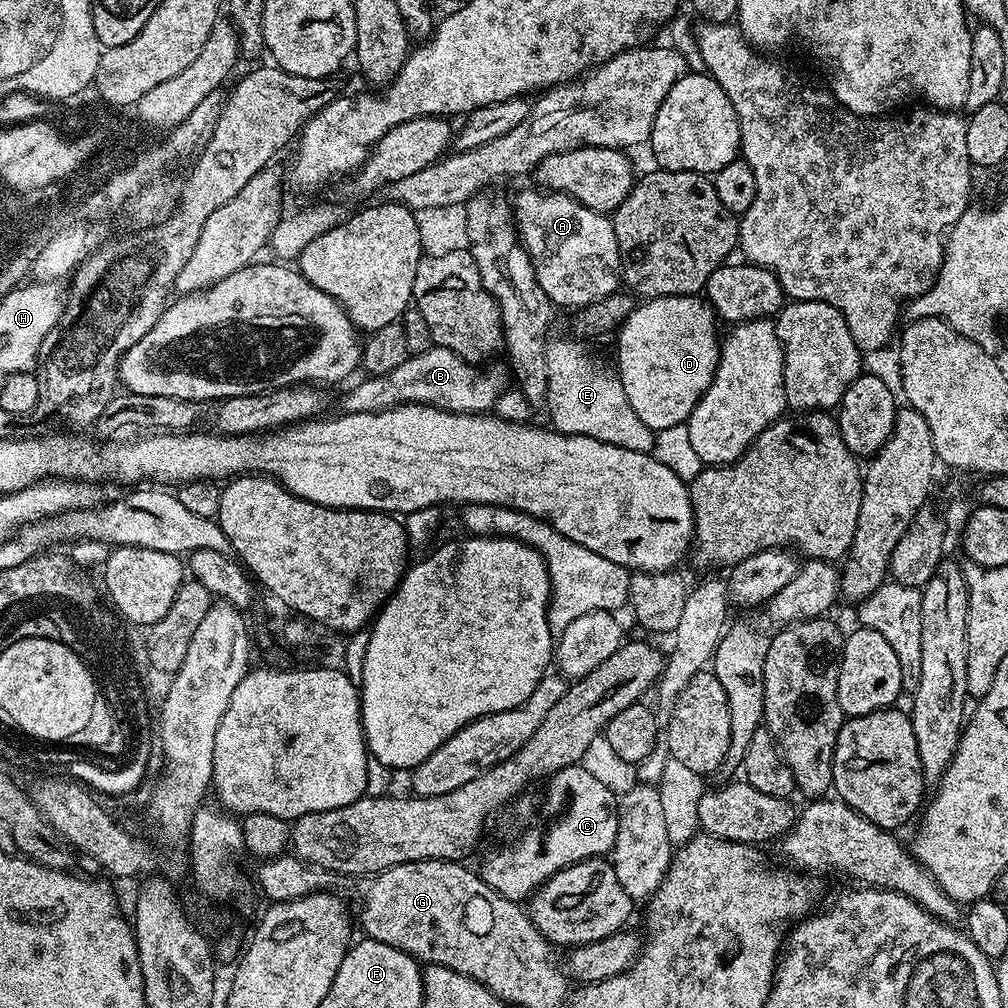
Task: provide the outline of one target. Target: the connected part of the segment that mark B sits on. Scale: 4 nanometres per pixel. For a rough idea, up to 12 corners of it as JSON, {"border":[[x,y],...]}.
{"border":[[435,346],[364,378],[341,413],[429,404],[487,413],[509,387],[500,368]]}

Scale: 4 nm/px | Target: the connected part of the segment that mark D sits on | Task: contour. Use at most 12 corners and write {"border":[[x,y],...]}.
{"border":[[707,299],[637,303],[615,367],[634,414],[678,427],[720,361]]}

